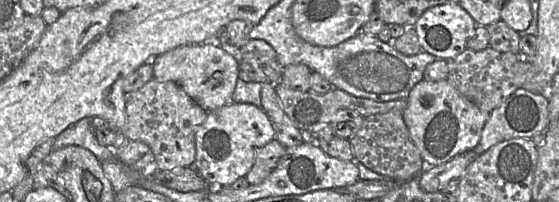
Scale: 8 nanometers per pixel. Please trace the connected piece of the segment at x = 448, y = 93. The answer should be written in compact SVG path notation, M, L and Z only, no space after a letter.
M423 79L411 90L407 98L407 106L403 111L403 118L410 138L420 151L426 166L437 166L450 161L457 155L472 151L481 139L490 113L480 110L474 103L462 96L447 79L435 82Z

